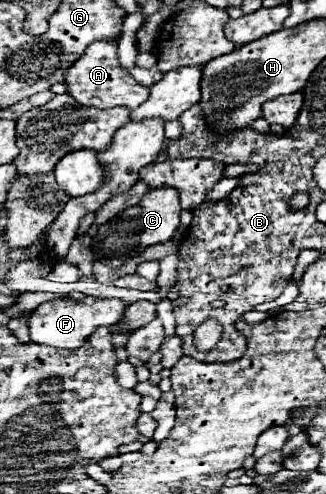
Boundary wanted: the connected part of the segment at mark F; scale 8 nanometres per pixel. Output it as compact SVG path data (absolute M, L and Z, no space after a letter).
M86 296L80 302L74 302L72 298L60 298L40 304L38 310L30 316L28 328L30 338L36 344L46 344L52 348L78 348L96 328L100 326L114 326L122 320L122 314L126 310L126 304L122 300L102 300L102 298L90 298Z

